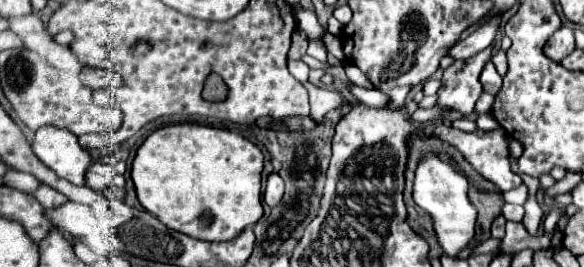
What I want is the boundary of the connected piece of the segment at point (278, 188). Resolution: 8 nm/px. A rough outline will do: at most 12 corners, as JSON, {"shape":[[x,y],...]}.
{"shape":[[269,174],[263,200],[277,206],[285,184],[279,174]]}

